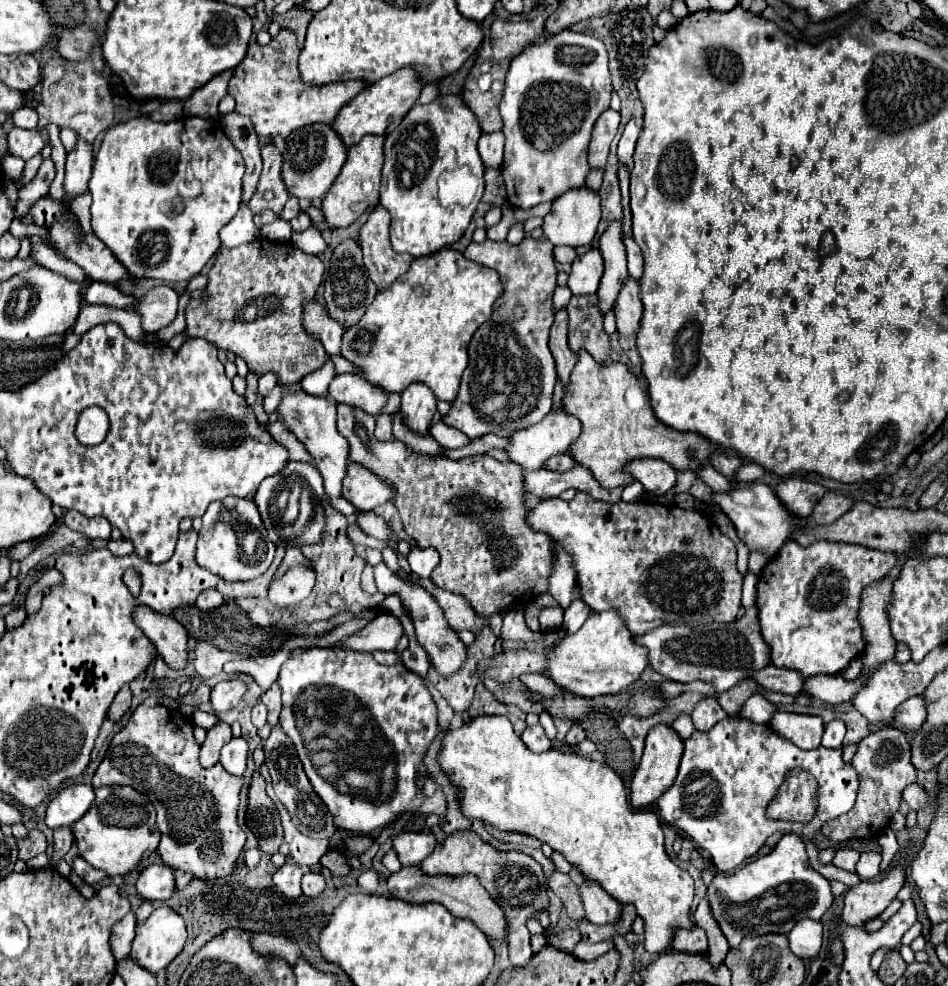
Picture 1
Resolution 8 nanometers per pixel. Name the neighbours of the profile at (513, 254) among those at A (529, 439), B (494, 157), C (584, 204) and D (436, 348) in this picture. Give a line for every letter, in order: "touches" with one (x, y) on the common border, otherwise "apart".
A: touches (529, 425)
B: apart
C: touches (549, 241)
D: touches (483, 322)

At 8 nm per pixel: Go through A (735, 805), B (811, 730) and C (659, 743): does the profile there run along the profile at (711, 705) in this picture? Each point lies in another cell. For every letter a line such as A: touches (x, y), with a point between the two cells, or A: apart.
A: touches (711, 726)
B: apart
C: apart

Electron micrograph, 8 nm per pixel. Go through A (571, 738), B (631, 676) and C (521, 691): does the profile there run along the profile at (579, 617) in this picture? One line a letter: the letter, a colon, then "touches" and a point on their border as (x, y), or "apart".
A: apart
B: touches (581, 626)
C: apart

